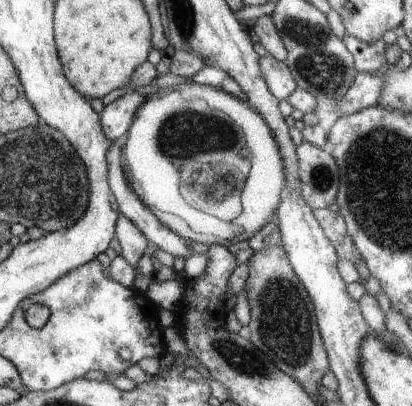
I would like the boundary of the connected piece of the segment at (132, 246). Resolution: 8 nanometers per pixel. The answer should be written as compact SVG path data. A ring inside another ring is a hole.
M119 213L115 224L115 237L121 246L120 256L134 268L144 256L149 240L125 214Z

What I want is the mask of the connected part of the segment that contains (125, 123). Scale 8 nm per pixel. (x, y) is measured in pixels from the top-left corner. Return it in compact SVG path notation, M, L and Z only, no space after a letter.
M133 90L124 96L110 102L99 114L103 133L106 138L121 145L127 139L127 132L131 127L135 112L140 108L146 96L137 94Z

